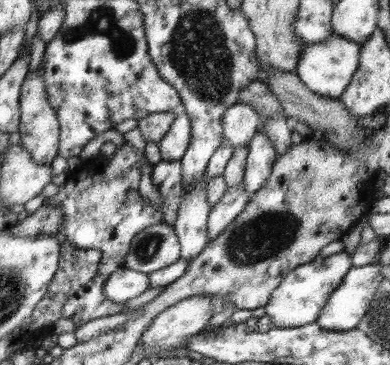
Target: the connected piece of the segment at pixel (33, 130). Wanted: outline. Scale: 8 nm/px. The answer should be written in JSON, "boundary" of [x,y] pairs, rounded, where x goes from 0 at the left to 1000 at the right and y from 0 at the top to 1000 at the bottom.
{"boundary":[[[108,175],[92,195],[72,200],[67,219],[54,233],[49,263],[51,345],[44,359],[46,392],[67,408],[67,419],[87,433],[90,444],[128,449],[149,427],[149,392],[154,348],[144,321],[144,304],[133,299],[118,255],[118,227],[108,211]]]}

